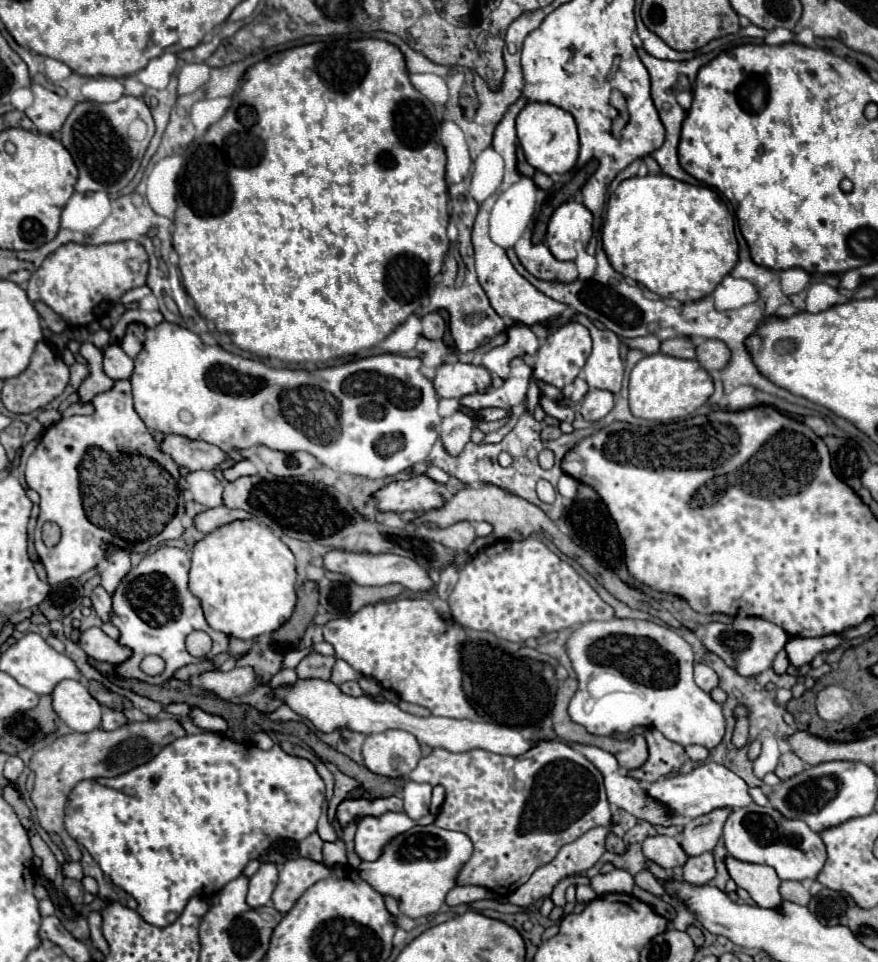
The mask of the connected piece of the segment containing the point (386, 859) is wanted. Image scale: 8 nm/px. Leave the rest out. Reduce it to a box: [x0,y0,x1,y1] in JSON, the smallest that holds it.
[359,826,473,918]

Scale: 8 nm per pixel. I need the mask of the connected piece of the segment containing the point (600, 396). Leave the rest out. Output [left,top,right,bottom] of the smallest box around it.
[581,390,615,422]

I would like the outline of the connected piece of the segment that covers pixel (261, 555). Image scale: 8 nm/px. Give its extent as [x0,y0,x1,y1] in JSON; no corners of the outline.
[189,520,295,640]

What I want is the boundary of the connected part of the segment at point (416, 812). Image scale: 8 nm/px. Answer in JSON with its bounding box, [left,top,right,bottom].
[403,782,431,820]

